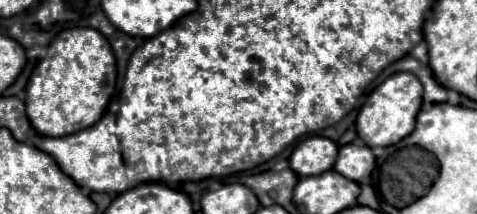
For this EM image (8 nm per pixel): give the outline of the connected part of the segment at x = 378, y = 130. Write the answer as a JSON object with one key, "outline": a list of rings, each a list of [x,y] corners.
{"outline":[[[399,72],[389,76],[381,86],[377,86],[365,100],[365,106],[361,108],[357,116],[357,134],[367,146],[391,146],[405,136],[411,134],[415,128],[415,118],[421,108],[421,94],[423,86],[417,80],[417,76],[409,72]]]}

